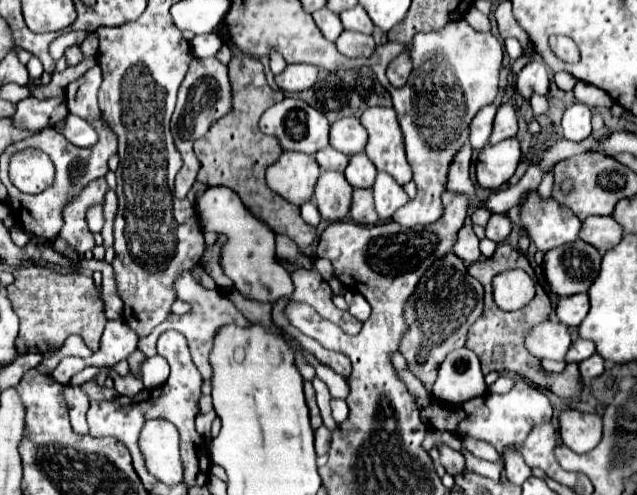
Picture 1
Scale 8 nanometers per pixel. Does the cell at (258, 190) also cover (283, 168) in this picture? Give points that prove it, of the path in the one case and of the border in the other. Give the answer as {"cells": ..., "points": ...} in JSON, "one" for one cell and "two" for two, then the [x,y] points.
{"cells":"two","points":[[284,151],[280,158],[276,159],[276,162],[267,168],[266,181],[273,192],[280,194],[287,202],[300,207]]}

